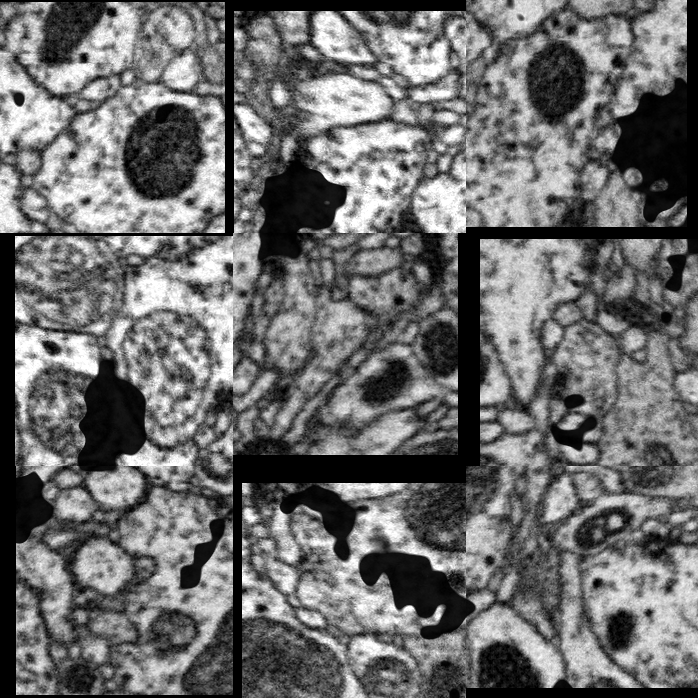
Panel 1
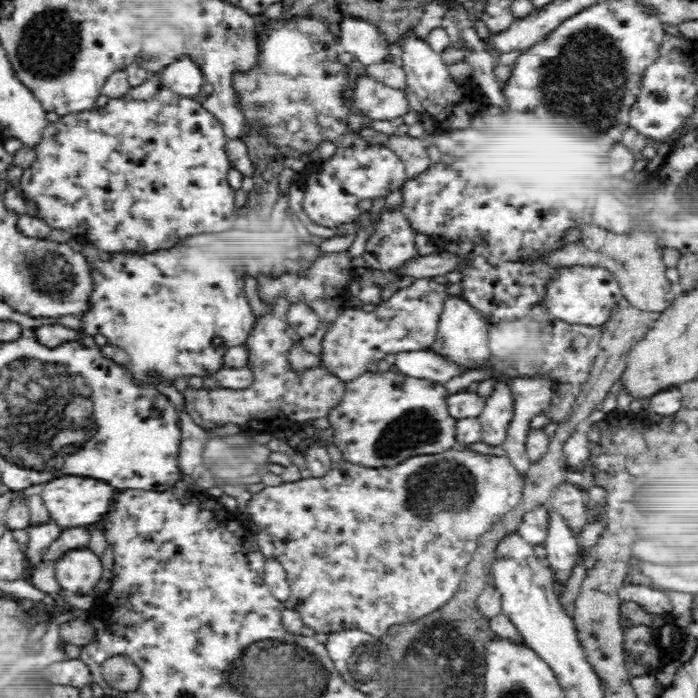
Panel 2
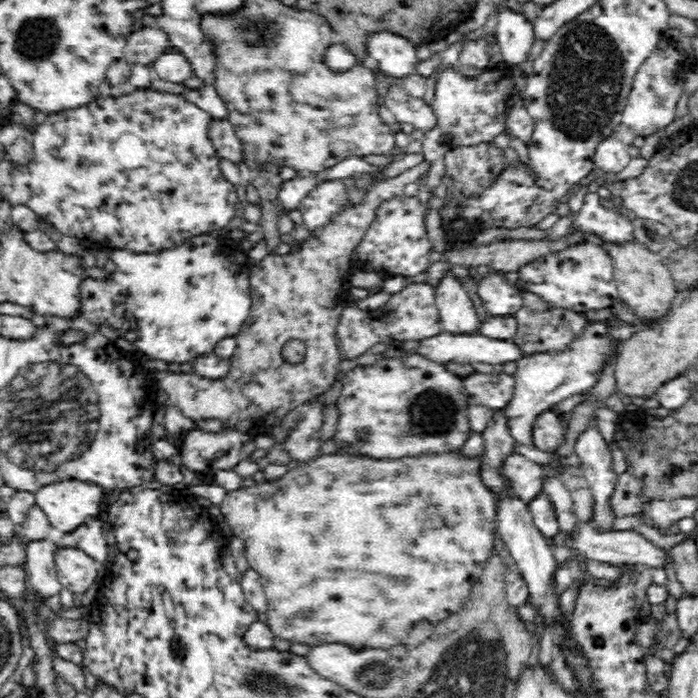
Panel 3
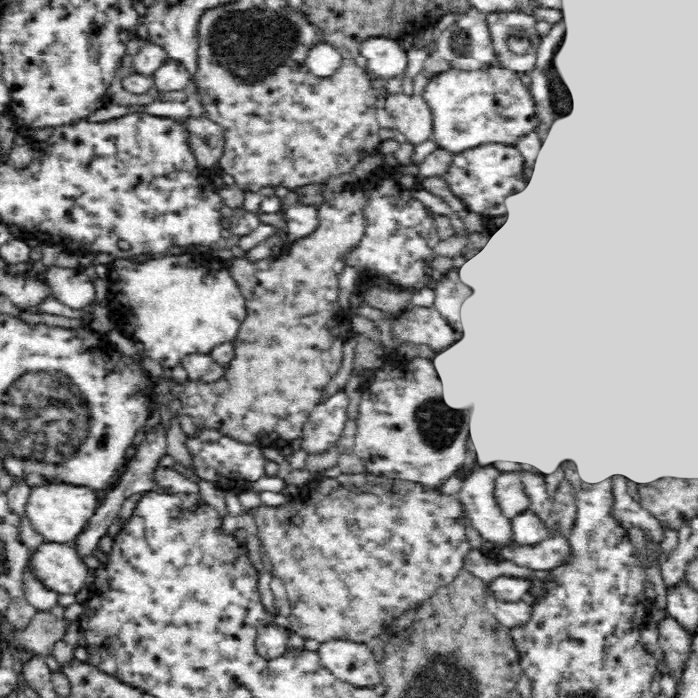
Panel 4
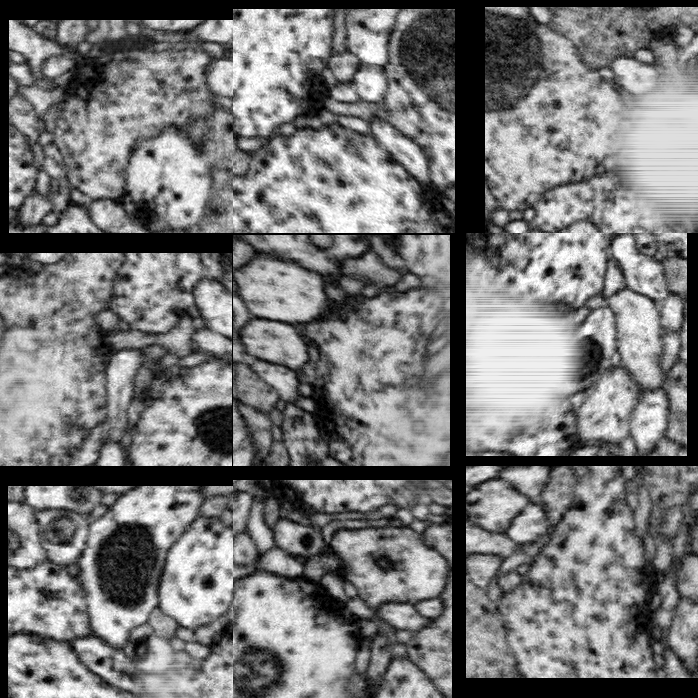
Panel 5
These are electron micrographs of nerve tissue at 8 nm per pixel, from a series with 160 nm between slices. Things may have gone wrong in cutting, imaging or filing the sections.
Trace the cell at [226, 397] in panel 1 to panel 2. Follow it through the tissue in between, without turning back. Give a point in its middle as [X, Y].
[176, 313]

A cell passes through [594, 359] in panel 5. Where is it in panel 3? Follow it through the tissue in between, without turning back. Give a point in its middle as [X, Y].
[544, 379]

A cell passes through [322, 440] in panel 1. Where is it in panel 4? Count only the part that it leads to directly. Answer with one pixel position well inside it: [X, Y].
[415, 428]

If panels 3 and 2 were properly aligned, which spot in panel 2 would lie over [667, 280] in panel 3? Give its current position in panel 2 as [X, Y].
[674, 295]

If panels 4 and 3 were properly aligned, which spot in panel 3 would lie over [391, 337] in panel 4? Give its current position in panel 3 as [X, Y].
[386, 327]

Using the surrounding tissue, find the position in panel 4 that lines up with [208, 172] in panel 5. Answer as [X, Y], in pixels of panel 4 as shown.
[438, 621]

